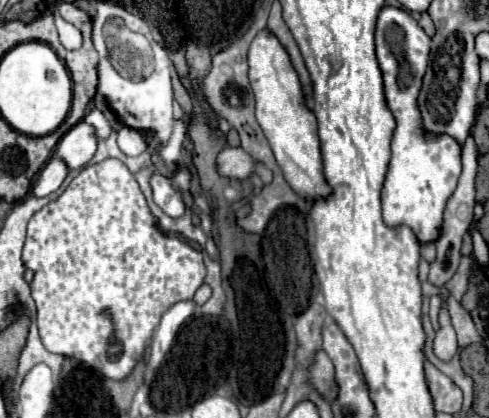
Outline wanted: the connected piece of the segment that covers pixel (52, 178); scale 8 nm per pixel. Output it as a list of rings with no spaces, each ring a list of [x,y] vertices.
[[[52,155],[52,159],[38,173],[38,179],[36,179],[34,187],[32,187],[32,195],[46,197],[46,195],[58,191],[62,181],[66,179],[66,175],[68,175],[66,161],[62,161],[58,155]]]

